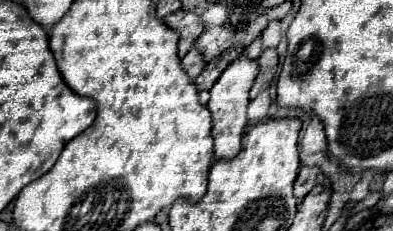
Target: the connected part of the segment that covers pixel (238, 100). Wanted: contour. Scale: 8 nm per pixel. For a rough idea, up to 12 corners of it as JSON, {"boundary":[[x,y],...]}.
{"boundary":[[257,62],[229,64],[207,102],[217,160],[241,150]]}

